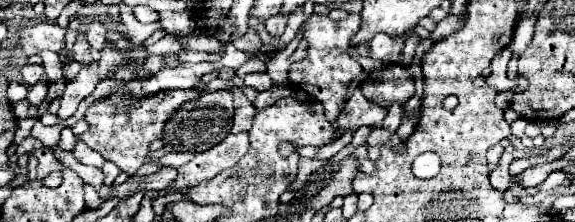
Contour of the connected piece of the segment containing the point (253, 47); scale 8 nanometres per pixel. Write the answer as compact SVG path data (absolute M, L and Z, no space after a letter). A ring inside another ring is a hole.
M248 29L244 36L232 40L232 44L234 44L238 50L242 50L242 52L256 54L262 46L262 40L260 40L260 36L258 36L254 30Z

